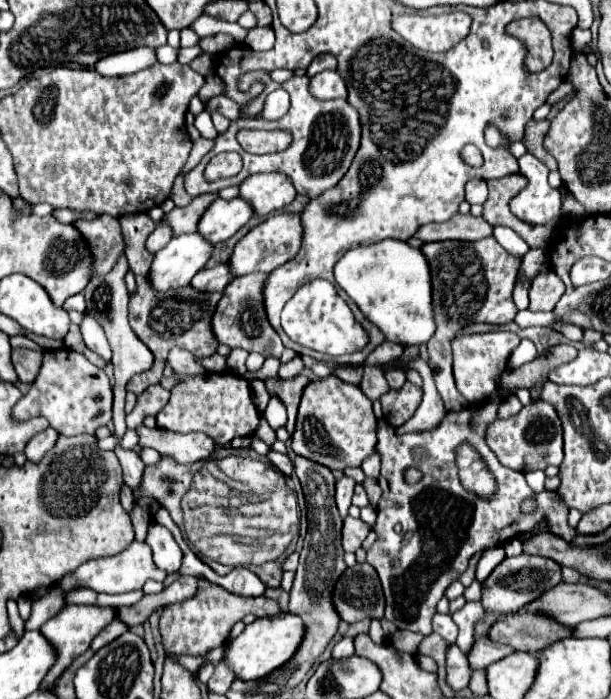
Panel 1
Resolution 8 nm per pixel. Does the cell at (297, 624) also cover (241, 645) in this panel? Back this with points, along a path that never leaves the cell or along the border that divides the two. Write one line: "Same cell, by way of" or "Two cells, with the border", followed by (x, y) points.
Same cell, by way of (268, 634)

